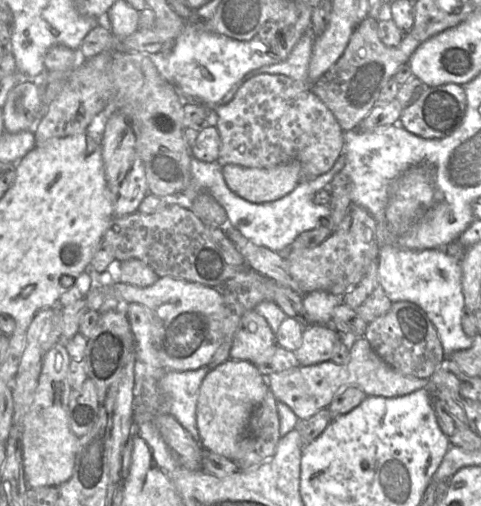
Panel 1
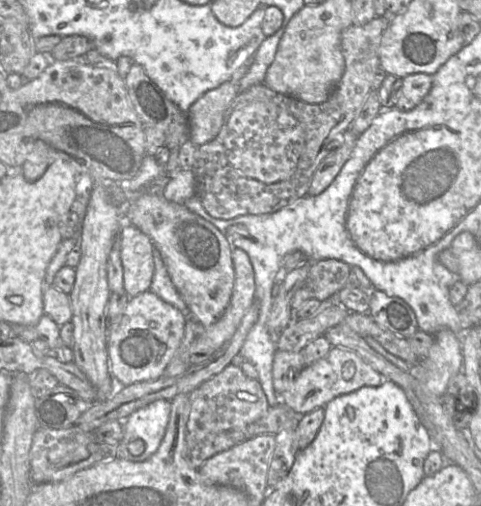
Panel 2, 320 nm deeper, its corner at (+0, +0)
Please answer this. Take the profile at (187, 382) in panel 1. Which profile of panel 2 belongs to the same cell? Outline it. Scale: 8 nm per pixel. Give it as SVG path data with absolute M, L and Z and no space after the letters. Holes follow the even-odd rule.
M156 400L135 410L124 420L124 435L118 444L116 457L133 462L142 462L151 457L159 448L169 422L171 401ZM141 439L145 449L140 455L132 455L128 445L132 440Z

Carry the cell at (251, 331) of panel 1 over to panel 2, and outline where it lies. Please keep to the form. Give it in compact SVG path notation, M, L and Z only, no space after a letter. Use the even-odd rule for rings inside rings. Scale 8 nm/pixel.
M128 191L124 215L146 234L160 252L169 276L191 316L208 327L227 309L235 281L232 245L211 222L190 211L184 204L168 201L161 192Z

